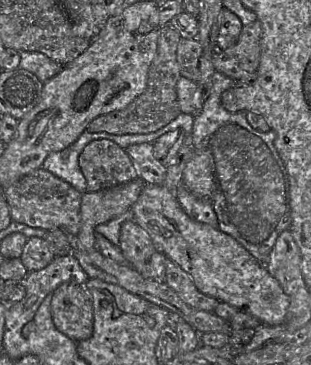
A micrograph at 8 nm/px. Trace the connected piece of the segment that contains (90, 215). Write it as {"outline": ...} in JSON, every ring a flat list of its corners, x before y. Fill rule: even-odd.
{"outline":[[137,178,108,189,84,192,80,205,80,229,75,236,79,248,95,251,95,227,132,209,144,185,145,183]]}

